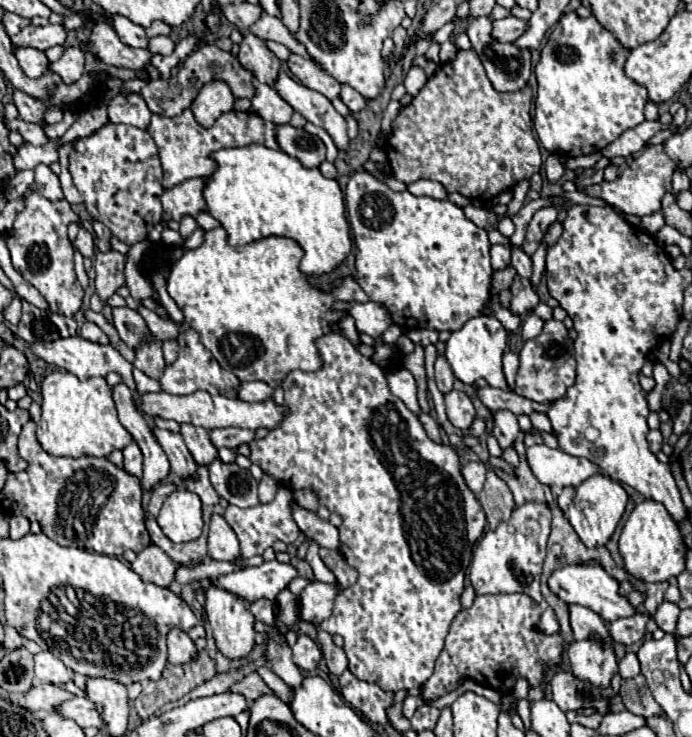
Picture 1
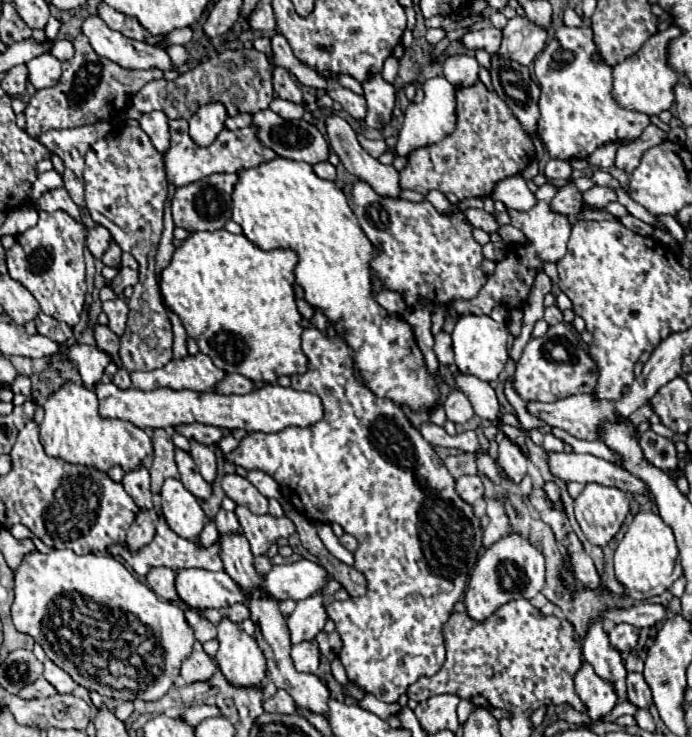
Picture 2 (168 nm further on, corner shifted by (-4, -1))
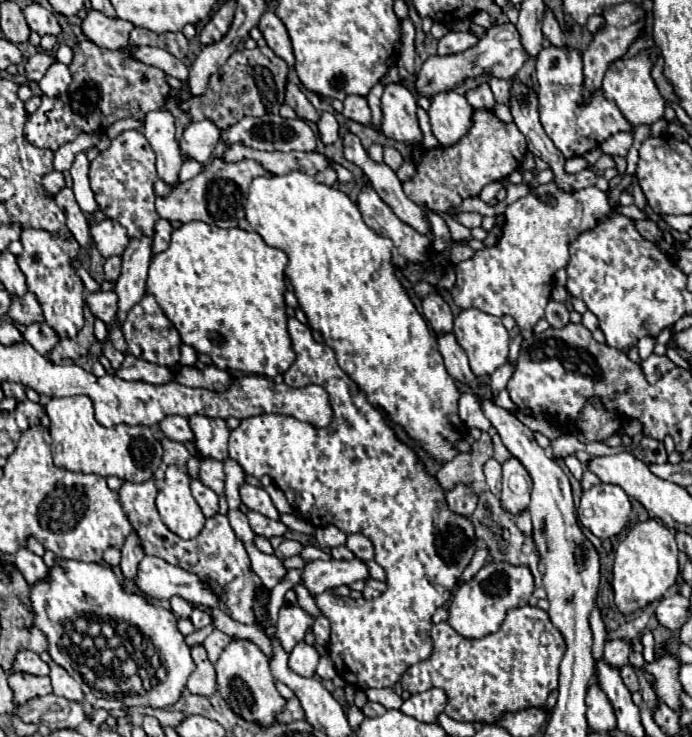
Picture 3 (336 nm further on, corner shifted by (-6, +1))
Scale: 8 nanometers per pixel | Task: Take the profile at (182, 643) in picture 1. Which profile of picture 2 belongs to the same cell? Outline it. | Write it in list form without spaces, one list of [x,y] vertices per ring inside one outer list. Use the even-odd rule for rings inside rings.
[[[195,641],[193,653],[183,661],[181,665],[181,677],[185,683],[195,683],[195,681],[205,681],[215,673],[215,663],[213,659],[203,651],[201,643]]]

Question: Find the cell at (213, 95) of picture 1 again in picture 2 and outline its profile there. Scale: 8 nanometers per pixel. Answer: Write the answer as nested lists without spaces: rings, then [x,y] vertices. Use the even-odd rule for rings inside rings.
[[[213,103],[213,105],[203,105],[197,109],[197,113],[189,119],[189,135],[197,145],[209,145],[215,141],[215,137],[221,133],[225,125],[227,113],[225,105]]]

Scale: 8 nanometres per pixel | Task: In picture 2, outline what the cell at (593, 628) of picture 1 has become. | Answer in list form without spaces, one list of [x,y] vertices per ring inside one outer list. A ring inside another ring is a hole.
[[[591,619],[589,633],[583,639],[583,659],[593,665],[595,673],[601,679],[607,679],[615,685],[619,701],[627,699],[625,693],[625,667],[621,665],[621,653],[609,645],[609,635],[603,629],[601,619]]]

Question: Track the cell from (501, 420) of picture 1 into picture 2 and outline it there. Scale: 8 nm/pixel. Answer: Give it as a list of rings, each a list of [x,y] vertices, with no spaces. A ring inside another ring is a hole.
[[[509,437],[499,443],[497,463],[513,483],[519,483],[527,475],[527,457],[523,455],[519,445],[513,445],[513,441],[509,441]]]

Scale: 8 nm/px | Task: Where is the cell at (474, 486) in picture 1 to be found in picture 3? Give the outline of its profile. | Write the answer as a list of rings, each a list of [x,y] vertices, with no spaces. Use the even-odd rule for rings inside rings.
[[[457,485],[455,489],[451,489],[447,493],[445,499],[447,499],[447,507],[451,513],[467,515],[467,517],[471,517],[471,513],[475,511],[475,505],[477,505],[477,495],[467,485]]]

